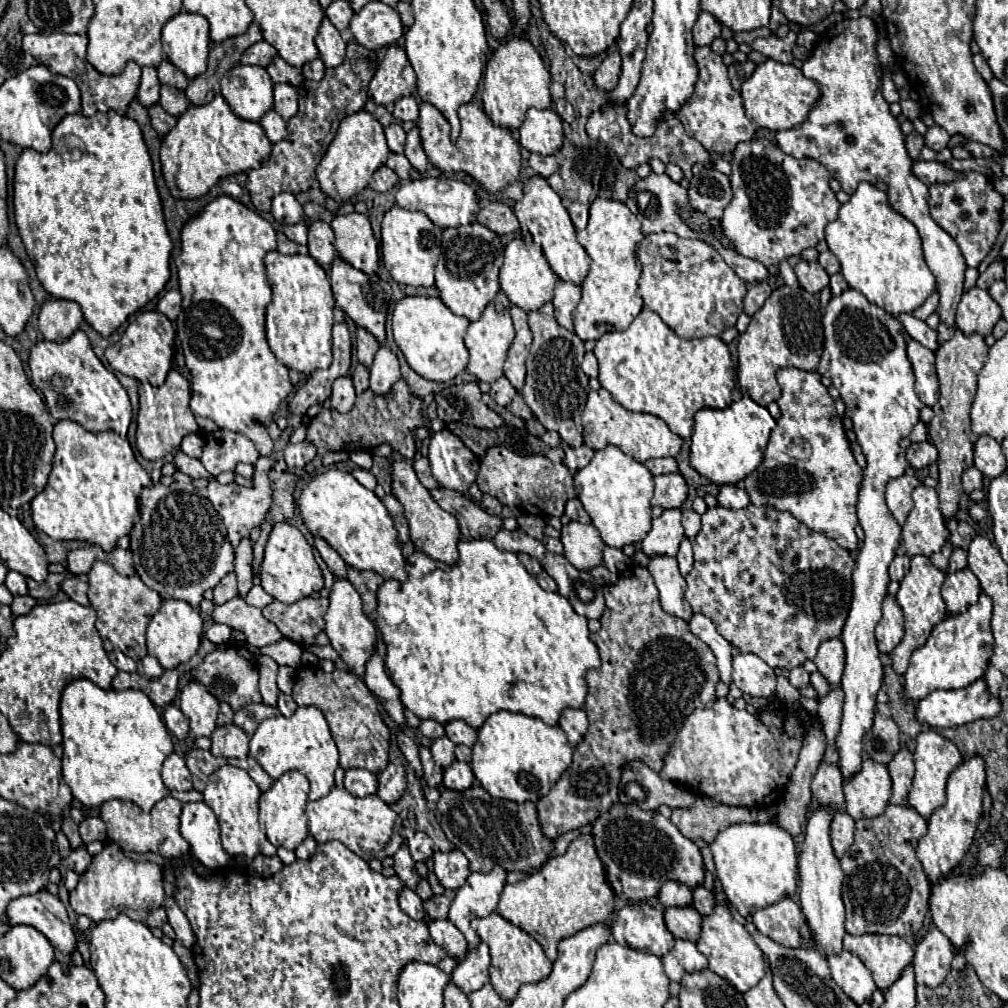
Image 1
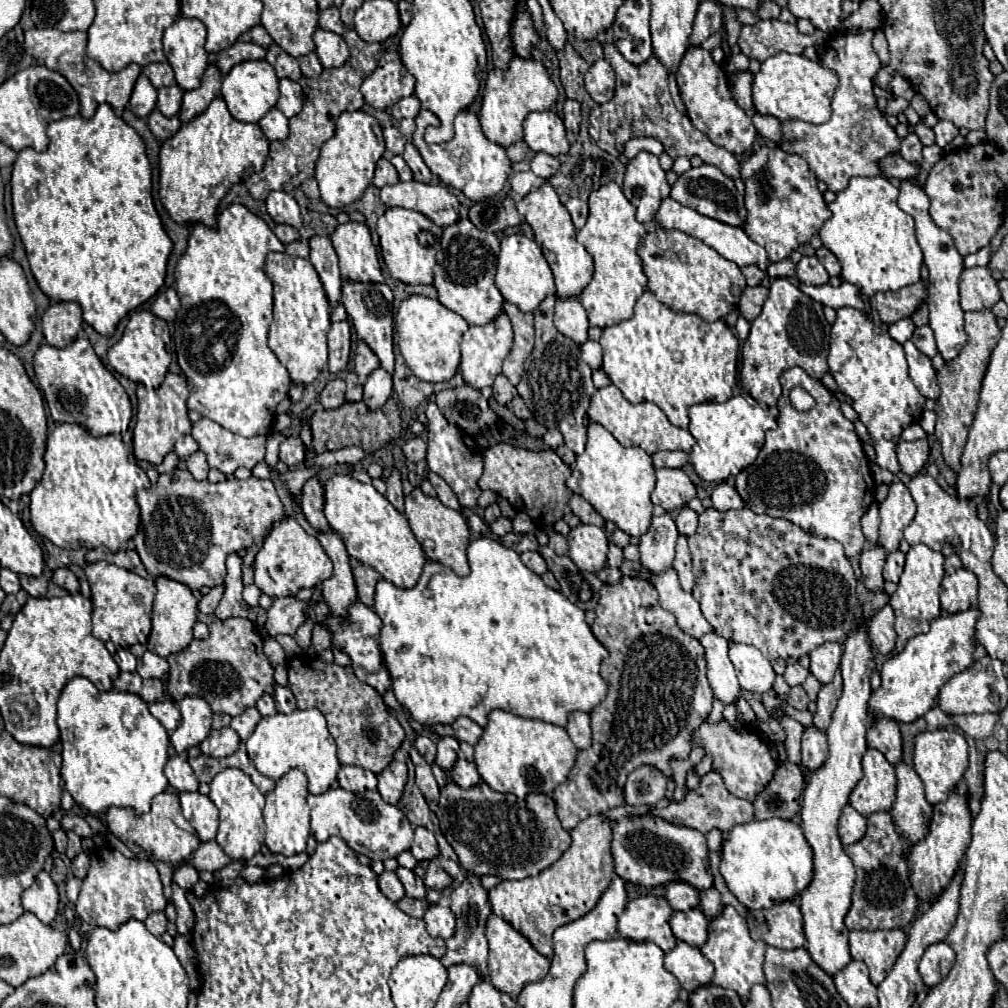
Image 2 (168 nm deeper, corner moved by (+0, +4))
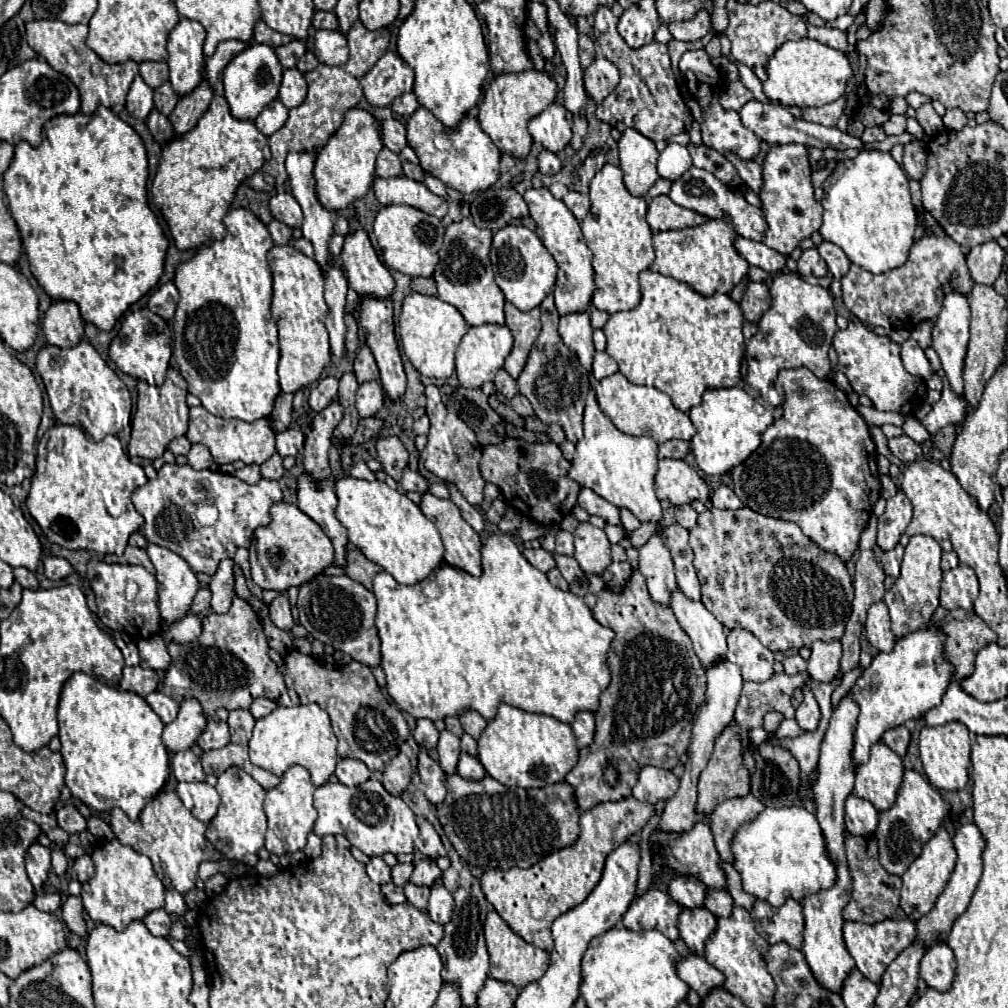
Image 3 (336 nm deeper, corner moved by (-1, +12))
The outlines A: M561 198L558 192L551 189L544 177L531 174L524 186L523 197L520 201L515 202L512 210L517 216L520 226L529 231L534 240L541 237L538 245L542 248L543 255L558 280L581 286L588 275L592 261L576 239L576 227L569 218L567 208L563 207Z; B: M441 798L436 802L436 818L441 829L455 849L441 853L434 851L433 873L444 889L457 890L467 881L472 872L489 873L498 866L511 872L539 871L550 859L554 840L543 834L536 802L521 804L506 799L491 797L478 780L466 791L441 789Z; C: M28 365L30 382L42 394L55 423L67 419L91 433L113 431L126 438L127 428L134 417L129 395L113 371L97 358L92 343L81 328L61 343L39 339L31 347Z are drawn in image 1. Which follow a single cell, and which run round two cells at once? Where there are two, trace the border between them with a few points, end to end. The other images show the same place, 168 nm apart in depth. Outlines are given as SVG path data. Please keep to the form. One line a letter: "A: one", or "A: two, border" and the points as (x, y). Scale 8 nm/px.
A: one
B: two, border (455, 848), (467, 859), (468, 869), (471, 872)
C: one

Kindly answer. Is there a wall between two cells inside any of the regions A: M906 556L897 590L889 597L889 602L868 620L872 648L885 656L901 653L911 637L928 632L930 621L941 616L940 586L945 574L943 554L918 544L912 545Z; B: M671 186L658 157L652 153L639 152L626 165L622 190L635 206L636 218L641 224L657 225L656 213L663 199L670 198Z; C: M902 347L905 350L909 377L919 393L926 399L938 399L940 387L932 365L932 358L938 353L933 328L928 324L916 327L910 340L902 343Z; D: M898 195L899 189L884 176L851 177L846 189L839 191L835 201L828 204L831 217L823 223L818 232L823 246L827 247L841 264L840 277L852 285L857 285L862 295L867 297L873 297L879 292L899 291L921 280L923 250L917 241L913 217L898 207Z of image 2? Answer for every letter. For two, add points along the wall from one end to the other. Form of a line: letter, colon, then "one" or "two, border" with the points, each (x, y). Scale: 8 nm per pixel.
A: two, border (889, 602), (888, 604), (894, 613), (893, 627), (896, 639), (893, 650), (895, 652)
B: one
C: two, border (909, 340), (920, 350), (931, 358)
D: one

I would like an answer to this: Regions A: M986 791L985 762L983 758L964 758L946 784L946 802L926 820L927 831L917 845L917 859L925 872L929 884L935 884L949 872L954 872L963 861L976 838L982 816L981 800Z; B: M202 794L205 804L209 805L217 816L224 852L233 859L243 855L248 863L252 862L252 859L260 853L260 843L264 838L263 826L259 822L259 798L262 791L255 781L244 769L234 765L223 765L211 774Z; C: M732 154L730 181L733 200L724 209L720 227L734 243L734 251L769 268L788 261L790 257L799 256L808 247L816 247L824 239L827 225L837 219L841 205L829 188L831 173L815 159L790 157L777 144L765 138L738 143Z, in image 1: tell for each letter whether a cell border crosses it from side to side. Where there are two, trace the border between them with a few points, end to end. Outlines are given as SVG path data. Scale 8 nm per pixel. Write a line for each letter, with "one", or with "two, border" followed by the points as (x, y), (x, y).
A: one
B: one
C: one

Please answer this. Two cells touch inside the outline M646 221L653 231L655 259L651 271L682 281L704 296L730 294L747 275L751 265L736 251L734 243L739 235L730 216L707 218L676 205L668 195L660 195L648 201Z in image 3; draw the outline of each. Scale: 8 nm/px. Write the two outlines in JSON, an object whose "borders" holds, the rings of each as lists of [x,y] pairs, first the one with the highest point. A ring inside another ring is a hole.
{"borders":[[[[660,195],[648,201],[646,221],[653,233],[700,225],[706,218],[696,211],[676,205],[668,195]]],[[[727,215],[723,218],[706,218],[704,223],[685,229],[653,233],[655,259],[649,268],[651,271],[690,285],[700,295],[730,294],[737,283],[747,275],[751,266],[736,251],[734,243],[738,237],[731,217]]]]}

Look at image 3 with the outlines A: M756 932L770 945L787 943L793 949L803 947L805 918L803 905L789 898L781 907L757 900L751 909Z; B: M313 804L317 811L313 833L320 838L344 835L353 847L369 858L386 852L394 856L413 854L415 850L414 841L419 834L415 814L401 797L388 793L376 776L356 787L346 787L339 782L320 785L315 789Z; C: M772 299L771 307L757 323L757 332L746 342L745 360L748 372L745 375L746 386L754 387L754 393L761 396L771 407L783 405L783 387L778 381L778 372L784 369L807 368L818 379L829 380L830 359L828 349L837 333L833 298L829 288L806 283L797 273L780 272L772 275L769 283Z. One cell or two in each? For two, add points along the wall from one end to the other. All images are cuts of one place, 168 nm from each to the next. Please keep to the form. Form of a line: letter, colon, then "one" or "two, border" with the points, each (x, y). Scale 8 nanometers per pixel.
A: one
B: one
C: one

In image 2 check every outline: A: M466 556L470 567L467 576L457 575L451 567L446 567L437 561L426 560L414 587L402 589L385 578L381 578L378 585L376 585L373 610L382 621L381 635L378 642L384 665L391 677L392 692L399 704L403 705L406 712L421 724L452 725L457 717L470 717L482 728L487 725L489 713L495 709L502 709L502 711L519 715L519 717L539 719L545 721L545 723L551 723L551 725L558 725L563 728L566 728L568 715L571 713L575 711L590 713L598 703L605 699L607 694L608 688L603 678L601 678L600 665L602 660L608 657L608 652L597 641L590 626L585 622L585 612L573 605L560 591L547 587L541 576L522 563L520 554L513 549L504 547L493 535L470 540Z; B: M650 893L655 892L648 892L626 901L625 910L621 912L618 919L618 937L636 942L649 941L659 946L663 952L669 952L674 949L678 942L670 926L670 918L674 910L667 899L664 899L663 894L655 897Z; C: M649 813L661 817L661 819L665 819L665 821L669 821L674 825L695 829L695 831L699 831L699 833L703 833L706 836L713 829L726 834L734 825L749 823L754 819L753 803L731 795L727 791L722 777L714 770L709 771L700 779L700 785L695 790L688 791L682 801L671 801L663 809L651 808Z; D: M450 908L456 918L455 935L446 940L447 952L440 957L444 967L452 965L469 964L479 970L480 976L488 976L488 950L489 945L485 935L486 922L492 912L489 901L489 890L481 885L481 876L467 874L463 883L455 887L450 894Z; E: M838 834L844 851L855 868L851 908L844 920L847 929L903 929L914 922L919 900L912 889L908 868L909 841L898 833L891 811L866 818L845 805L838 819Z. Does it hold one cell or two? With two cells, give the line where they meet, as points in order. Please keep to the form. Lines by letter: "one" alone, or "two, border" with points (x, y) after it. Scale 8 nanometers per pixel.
A: one
B: one
C: one
D: one
E: two, border (866, 818), (866, 828), (863, 836), (844, 847)

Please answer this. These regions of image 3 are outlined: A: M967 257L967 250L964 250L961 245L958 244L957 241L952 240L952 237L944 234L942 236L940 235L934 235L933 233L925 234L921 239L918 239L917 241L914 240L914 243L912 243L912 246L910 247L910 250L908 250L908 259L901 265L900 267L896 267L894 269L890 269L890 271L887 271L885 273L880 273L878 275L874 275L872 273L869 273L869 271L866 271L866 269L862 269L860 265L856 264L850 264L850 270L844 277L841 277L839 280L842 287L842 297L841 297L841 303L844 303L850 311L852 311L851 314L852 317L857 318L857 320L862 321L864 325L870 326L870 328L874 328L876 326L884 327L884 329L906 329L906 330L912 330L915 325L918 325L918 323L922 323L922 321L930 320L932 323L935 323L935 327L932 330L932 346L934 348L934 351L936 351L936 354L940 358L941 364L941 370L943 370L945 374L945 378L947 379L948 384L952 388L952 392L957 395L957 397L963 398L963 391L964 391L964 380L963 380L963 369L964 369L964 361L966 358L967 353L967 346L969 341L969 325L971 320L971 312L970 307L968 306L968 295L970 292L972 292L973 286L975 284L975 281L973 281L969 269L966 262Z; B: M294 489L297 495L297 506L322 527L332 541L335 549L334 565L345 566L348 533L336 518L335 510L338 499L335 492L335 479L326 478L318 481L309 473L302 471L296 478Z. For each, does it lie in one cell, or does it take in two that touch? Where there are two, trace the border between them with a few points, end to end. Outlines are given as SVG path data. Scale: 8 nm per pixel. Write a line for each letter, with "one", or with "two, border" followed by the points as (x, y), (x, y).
A: two, border (966, 298), (957, 292), (951, 292), (942, 301), (935, 322)
B: one

